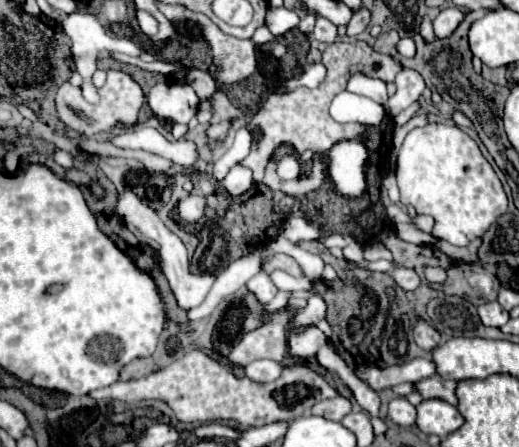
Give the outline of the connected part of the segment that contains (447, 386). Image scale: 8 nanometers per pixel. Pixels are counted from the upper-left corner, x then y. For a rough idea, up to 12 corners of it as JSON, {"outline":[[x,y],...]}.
{"outline":[[440,375],[422,379],[416,389],[424,399],[458,405],[456,381]]}

